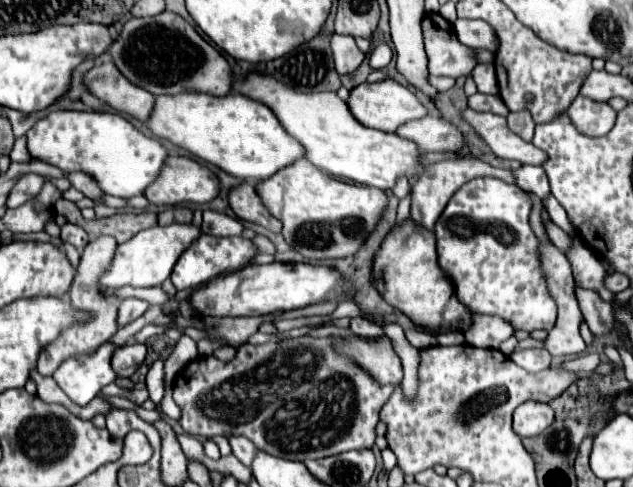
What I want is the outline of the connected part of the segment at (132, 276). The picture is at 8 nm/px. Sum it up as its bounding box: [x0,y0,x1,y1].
[100,223,200,289]

